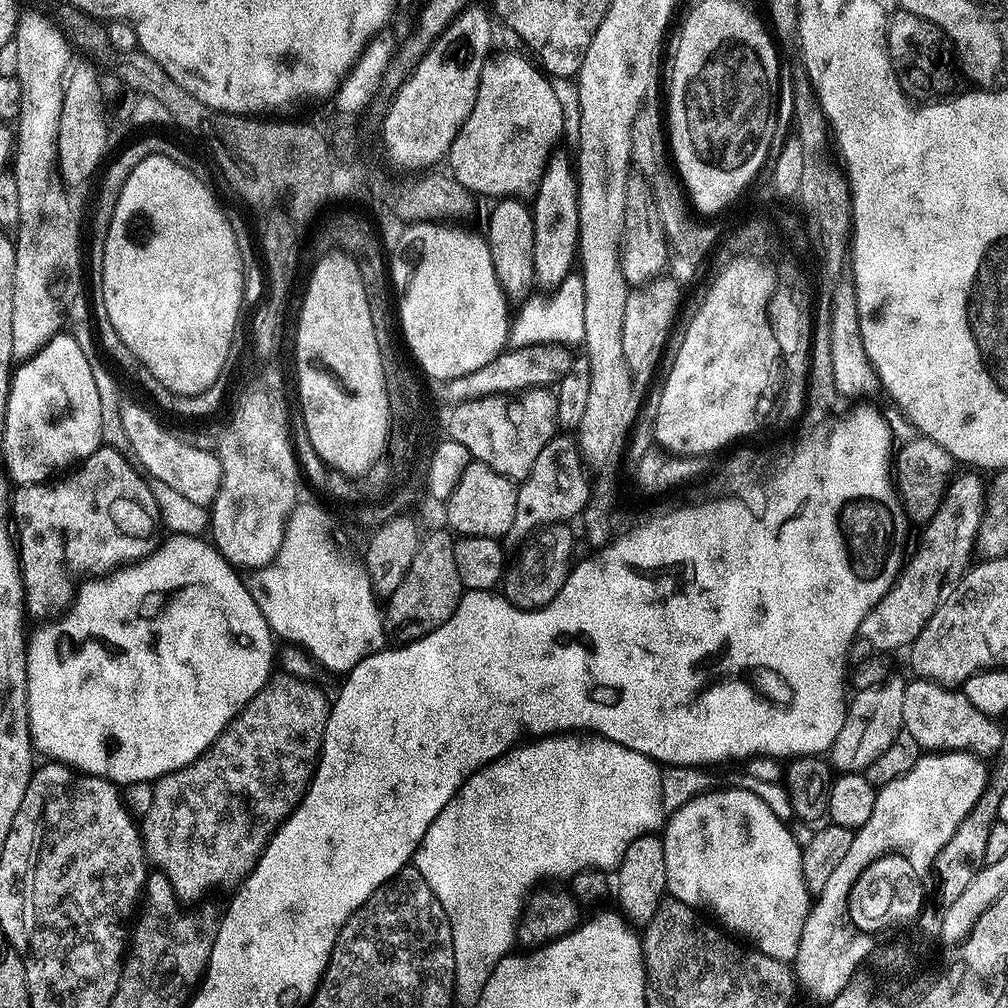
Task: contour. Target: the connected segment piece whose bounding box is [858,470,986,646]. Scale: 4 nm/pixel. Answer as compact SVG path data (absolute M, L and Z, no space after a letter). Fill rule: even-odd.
M975 471L965 472L968 472L965 476L957 475L953 479L940 509L932 520L923 525L924 533L920 536L920 545L913 556L911 553L907 557L895 586L872 607L866 618L862 618L859 639L864 639L868 644L912 645L926 622L930 622L942 602L950 598L950 594L968 571L968 559L973 559L978 526L984 513L986 484L976 477L979 475Z

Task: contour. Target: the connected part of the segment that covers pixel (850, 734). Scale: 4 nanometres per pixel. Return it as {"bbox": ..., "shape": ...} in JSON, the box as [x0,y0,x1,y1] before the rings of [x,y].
{"bbox":[830,678,904,773],"shape":[[[889,678],[873,688],[861,688],[855,693],[856,697],[853,700],[851,697],[844,713],[842,730],[838,730],[838,738],[834,738],[830,747],[830,757],[832,756],[830,764],[837,773],[863,773],[870,766],[870,762],[874,762],[874,758],[878,758],[878,754],[882,754],[882,750],[886,750],[886,746],[890,746],[890,742],[895,738],[897,732],[903,729],[902,694],[904,685],[903,679]]]}

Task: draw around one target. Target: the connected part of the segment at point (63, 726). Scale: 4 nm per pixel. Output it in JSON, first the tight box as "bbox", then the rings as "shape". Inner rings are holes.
{"bbox":[28,534,274,786],"shape":[[[175,534],[167,537],[169,540],[164,545],[153,547],[147,556],[128,564],[125,564],[107,574],[101,575],[99,578],[88,578],[79,585],[79,592],[86,592],[86,608],[94,608],[94,620],[86,620],[82,630],[78,628],[78,638],[64,638],[64,644],[60,644],[60,654],[54,656],[54,648],[52,644],[44,644],[46,646],[46,654],[44,656],[28,656],[28,732],[32,735],[32,747],[37,753],[40,752],[52,762],[66,764],[70,768],[76,769],[77,772],[83,772],[90,776],[102,776],[105,780],[112,781],[117,786],[127,786],[130,784],[147,784],[155,782],[160,777],[177,772],[178,769],[186,767],[190,762],[194,762],[206,751],[209,746],[216,741],[222,734],[222,730],[230,723],[231,720],[241,712],[245,706],[252,701],[258,694],[258,690],[262,690],[262,686],[267,682],[269,676],[273,675],[272,668],[272,640],[274,641],[274,633],[269,628],[264,612],[258,606],[258,602],[252,597],[252,588],[244,585],[244,580],[239,576],[241,574],[235,567],[229,564],[228,560],[216,548],[215,544],[207,539],[199,536],[178,536]]]}

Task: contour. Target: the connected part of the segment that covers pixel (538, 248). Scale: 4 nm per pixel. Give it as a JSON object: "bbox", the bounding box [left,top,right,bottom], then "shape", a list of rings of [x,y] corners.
{"bbox":[531,155,580,290],"shape":[[[553,155],[548,161],[548,168],[531,205],[534,218],[534,274],[537,285],[544,290],[556,288],[562,278],[569,276],[577,263],[580,246],[578,190],[574,164],[569,157],[567,160],[560,155]]]}

